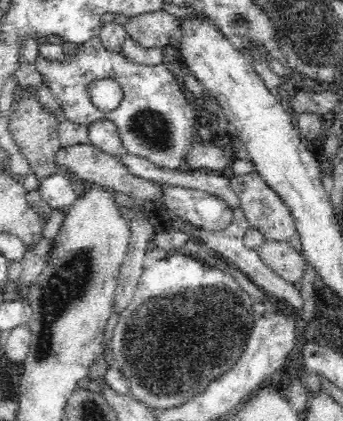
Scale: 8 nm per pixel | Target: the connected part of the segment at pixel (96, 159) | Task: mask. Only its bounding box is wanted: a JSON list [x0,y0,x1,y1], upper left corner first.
[56,143,162,201]

